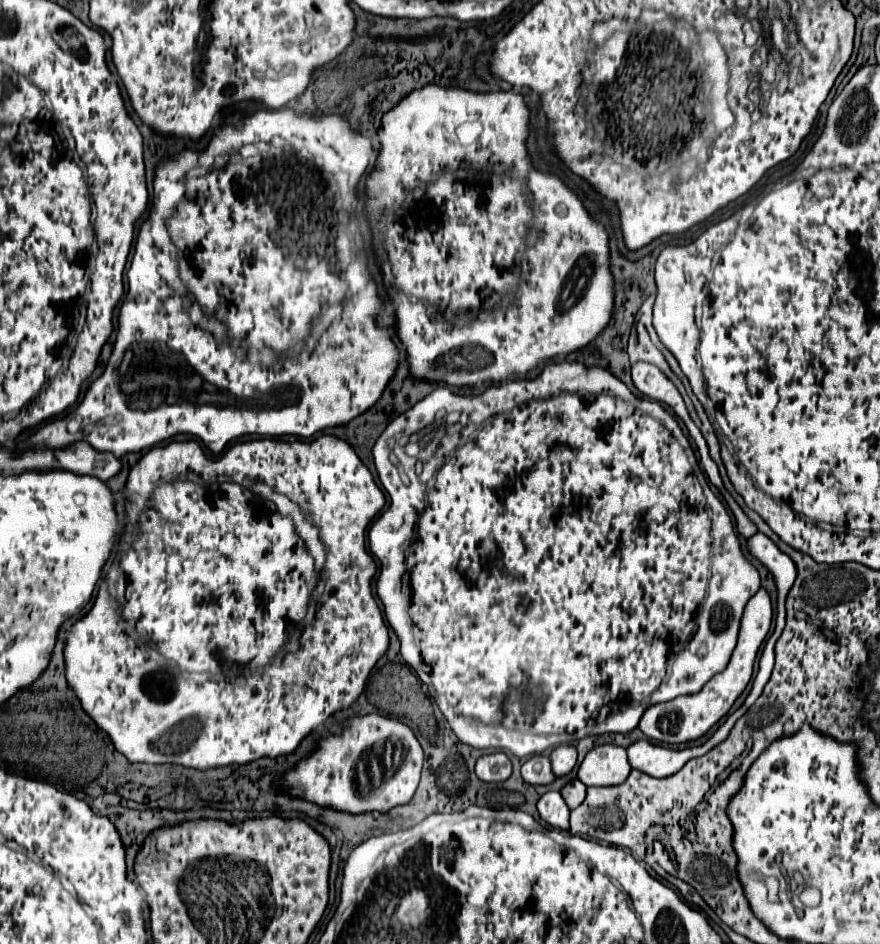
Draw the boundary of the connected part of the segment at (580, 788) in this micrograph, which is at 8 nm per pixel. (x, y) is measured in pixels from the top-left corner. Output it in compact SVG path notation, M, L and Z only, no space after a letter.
M575 779L561 789L561 795L563 795L565 803L569 805L569 809L575 809L585 801L585 791L587 791L587 787L579 779Z

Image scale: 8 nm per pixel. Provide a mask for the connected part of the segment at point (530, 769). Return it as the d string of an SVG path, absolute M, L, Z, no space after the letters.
M533 755L529 761L521 767L521 777L529 785L549 785L555 781L555 775L551 771L551 763L547 755Z

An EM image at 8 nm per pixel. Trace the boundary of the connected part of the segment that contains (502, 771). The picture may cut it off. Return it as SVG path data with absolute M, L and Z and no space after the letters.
M505 753L483 755L475 765L475 773L485 783L505 781L511 775L511 761L509 761L509 757Z

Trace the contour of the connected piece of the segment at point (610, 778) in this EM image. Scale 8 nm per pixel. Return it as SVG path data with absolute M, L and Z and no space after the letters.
M599 745L587 753L579 767L579 779L587 787L621 785L631 773L627 751L617 745Z

